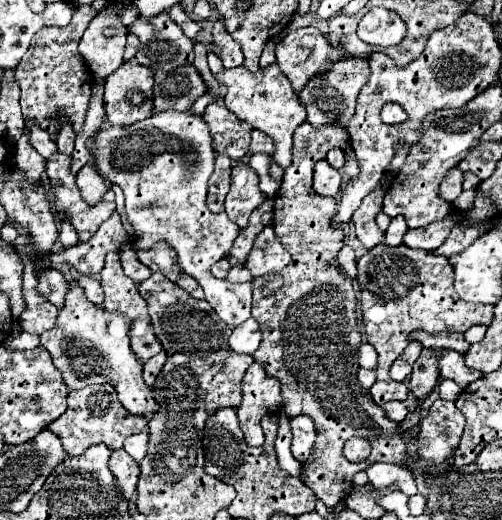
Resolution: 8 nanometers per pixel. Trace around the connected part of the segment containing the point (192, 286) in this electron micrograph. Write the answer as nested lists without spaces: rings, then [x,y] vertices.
[[[180,272],[180,276],[178,276],[178,284],[180,284],[186,292],[190,292],[194,298],[204,298],[204,292],[202,292],[200,284],[198,284],[192,276],[188,276],[186,272]]]

